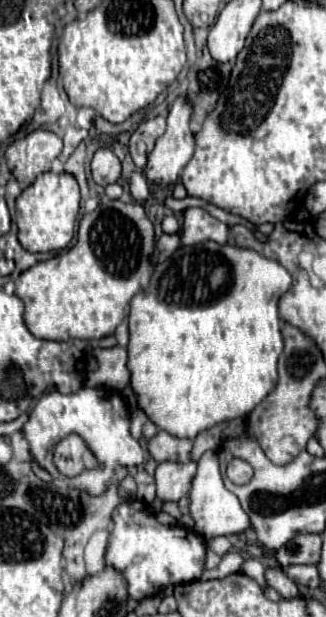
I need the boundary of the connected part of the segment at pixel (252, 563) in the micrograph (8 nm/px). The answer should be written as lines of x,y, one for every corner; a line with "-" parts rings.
248,558
246,562
244,562
244,566
242,566
242,572
246,574
246,576
250,576
250,578
254,578
260,586
268,586
268,582
266,582
266,576
264,576
264,566
262,566
262,562
258,562
258,560
254,560
254,558

